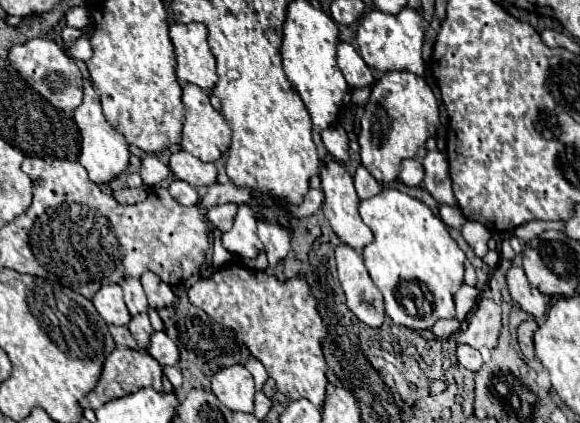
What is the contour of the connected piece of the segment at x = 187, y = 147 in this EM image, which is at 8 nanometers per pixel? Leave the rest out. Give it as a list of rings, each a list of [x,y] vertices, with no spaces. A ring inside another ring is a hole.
[[[183,85],[181,101],[185,105],[185,123],[183,123],[179,147],[201,161],[217,161],[229,149],[231,143],[231,129],[225,123],[225,117],[213,109],[209,101],[209,93],[199,89],[197,85]]]

